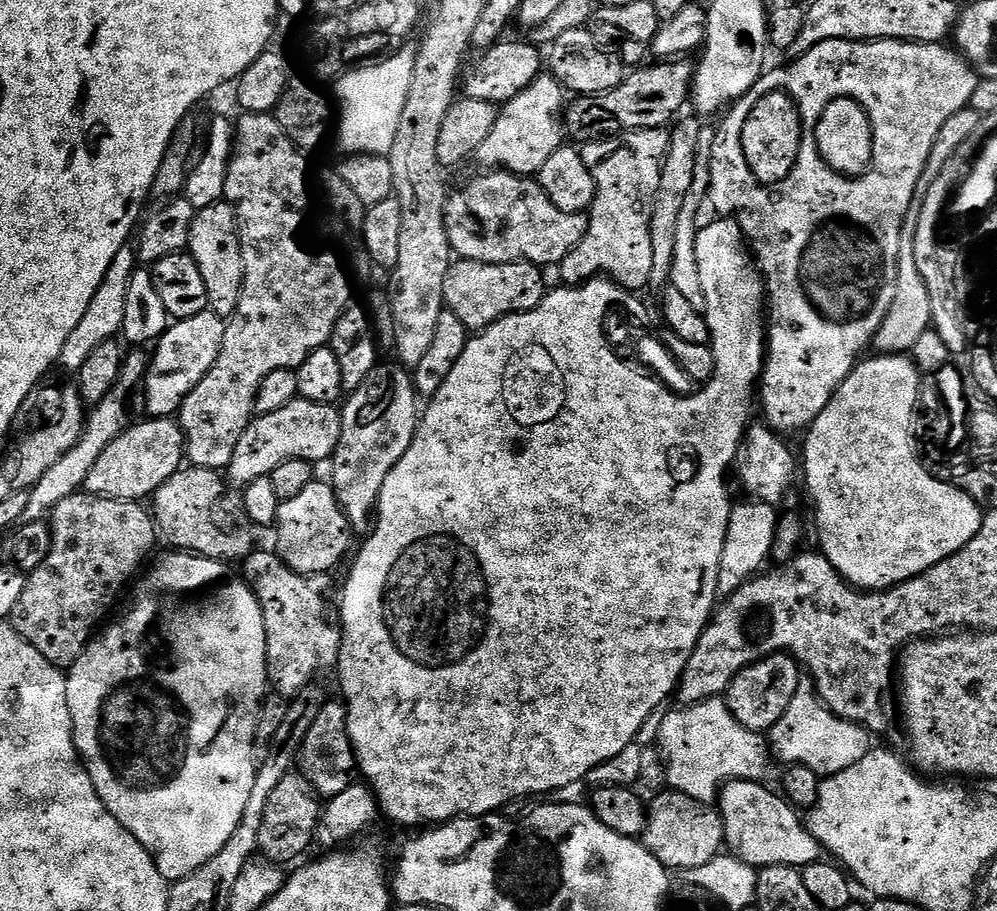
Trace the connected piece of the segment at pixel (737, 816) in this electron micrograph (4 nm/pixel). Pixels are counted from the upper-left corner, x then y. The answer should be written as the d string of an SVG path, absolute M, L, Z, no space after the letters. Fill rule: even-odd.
M731 780L721 788L718 811L724 823L724 842L731 855L751 864L757 870L775 864L788 864L791 868L803 870L807 864L817 863L822 856L819 842L808 833L805 821L796 817L799 816L797 809L793 808L779 791L771 792L766 785L767 783L759 780Z

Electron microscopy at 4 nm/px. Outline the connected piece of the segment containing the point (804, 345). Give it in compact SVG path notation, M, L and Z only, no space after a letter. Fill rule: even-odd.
M827 40L818 46L811 48L806 54L795 57L789 68L776 68L765 71L764 75L754 82L754 86L739 100L735 101L727 109L724 121L712 140L712 157L708 160L708 192L712 195L712 204L717 208L719 215L724 218L734 218L736 223L744 229L745 237L750 245L750 251L754 257L754 263L764 276L766 289L766 355L764 358L764 375L760 377L758 385L758 404L764 407L763 419L773 432L787 434L787 432L800 432L811 428L812 423L826 410L830 398L838 390L838 386L852 373L858 361L861 359L864 347L871 345L876 338L876 332L882 326L890 306L894 306L894 298L898 290L898 256L902 250L902 230L905 228L904 215L910 210L910 206L917 199L916 187L918 178L922 178L922 170L926 170L926 162L930 158L930 150L934 150L934 138L938 138L938 130L946 126L946 121L954 118L958 110L969 107L974 98L974 90L980 85L981 77L975 68L960 55L955 47L947 43L939 44L915 44L913 40ZM771 92L786 92L795 100L800 111L802 130L802 146L798 150L798 162L794 170L782 182L777 184L760 184L752 169L752 157L750 144L746 139L746 125L754 114L754 106L762 96ZM840 96L848 96L851 100L857 100L866 110L866 114L872 123L872 166L860 176L842 176L834 171L824 161L818 150L816 141L816 127L818 118L822 118L824 106L831 100L837 100Z

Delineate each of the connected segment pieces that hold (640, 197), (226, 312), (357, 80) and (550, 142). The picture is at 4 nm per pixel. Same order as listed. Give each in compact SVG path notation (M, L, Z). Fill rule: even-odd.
M667 127L625 132L619 137L620 145L605 160L594 164L592 173L596 197L587 213L588 229L582 242L578 242L578 246L574 246L574 250L570 250L559 265L565 285L575 286L597 278L607 278L625 290L649 287L654 259L650 243L650 218L658 178L662 178L662 166L668 153L669 135Z
M227 202L211 204L199 209L190 226L190 238L186 249L189 256L198 262L198 271L206 285L209 309L222 317L229 317L238 310L238 298L242 294L242 246L240 226L236 219L236 209Z
M408 51L394 52L375 62L357 66L335 81L334 100L338 105L338 140L340 136L342 153L387 157L394 146L398 122L402 119L402 109L406 107L406 94L410 94L414 78L417 53Z
M542 74L522 94L518 94L510 103L500 108L498 122L494 122L494 130L490 130L490 138L482 142L482 146L476 152L475 159L481 160L488 170L503 170L513 172L516 176L525 178L535 177L546 166L550 154L554 150L565 147L566 144L566 93L560 83L550 74Z

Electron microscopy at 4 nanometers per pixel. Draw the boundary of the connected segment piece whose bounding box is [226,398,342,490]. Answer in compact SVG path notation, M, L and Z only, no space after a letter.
M297 398L282 406L282 410L274 410L274 414L257 415L246 426L242 438L238 438L238 446L234 446L234 458L230 458L226 469L229 485L243 490L258 478L272 477L274 470L278 470L282 462L331 461L342 438L340 414L341 409L337 405Z

